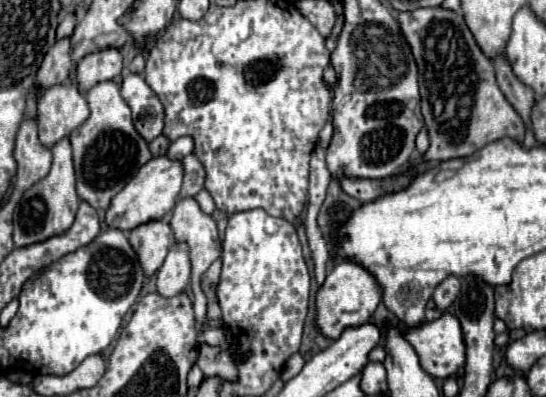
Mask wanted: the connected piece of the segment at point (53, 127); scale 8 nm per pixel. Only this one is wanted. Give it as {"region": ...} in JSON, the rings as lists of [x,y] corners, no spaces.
{"region":[[[57,84],[43,92],[37,104],[39,140],[53,146],[63,136],[69,136],[89,116],[87,98],[77,84]]]}

